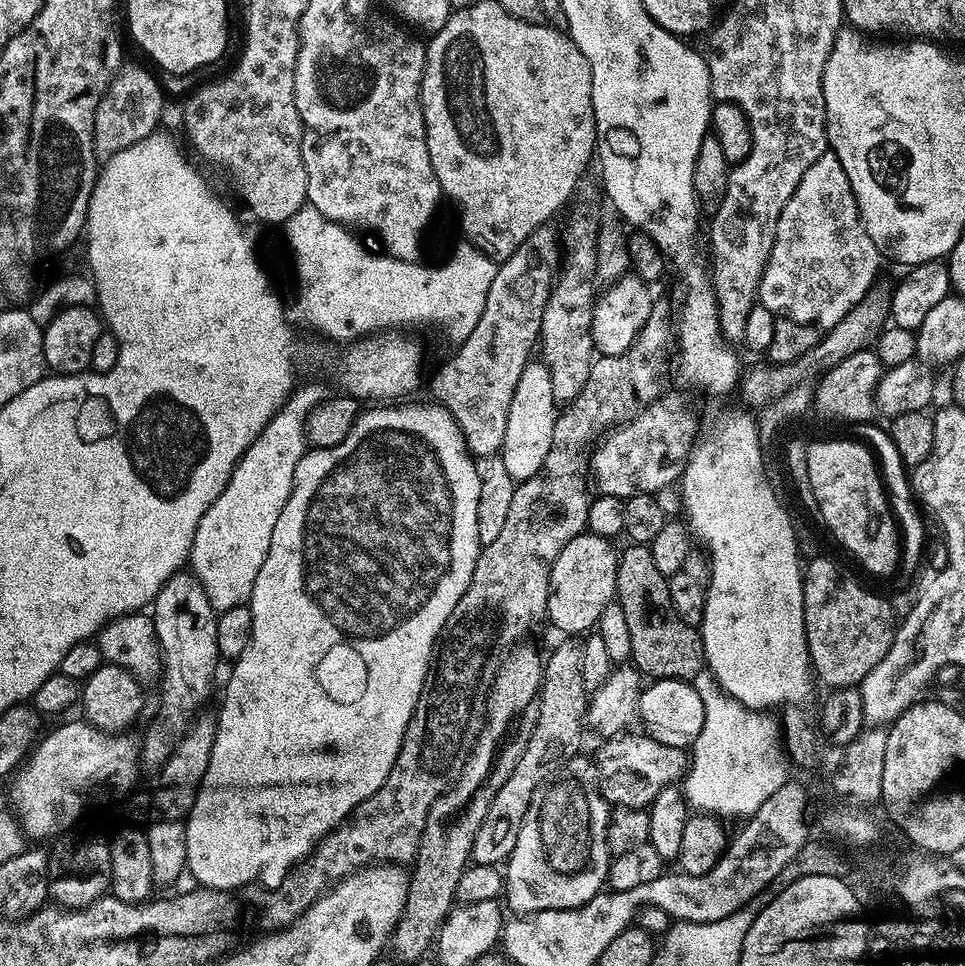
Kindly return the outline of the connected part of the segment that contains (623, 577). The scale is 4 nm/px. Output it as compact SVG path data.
M634 543L627 547L619 553L616 600L622 614L626 614L626 630L630 630L631 663L648 678L691 681L706 664L704 640L699 631L678 614L670 598L668 577L654 566L651 547Z

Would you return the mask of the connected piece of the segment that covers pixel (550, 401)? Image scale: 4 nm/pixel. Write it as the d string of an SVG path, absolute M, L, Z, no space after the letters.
M542 362L528 363L522 370L518 386L514 386L514 398L510 398L504 444L498 453L506 462L506 471L512 480L528 480L542 470L546 454L550 454L550 438L554 438L557 415L558 401L550 390L550 374Z

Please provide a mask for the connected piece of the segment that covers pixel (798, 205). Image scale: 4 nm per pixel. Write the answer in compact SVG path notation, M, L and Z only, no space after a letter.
M829 150L822 153L806 174L802 174L798 190L790 194L790 202L786 202L778 218L774 246L760 279L758 302L766 306L766 310L775 312L777 317L789 316L792 320L816 324L827 330L842 322L842 318L846 318L846 314L872 291L878 280L876 275L880 272L880 263L882 257L878 246L870 242L870 234L866 234L860 221L854 190L850 190L850 178L846 178L842 162L838 162L836 155Z

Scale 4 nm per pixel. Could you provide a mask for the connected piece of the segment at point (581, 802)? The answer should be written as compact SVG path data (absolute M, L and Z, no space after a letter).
M577 754L540 789L534 794L530 802L530 810L526 810L526 818L522 822L522 830L518 830L518 842L514 842L514 850L509 854L506 861L506 871L503 873L504 890L503 895L508 896L508 904L516 914L531 914L534 912L545 912L546 910L562 910L563 908L577 908L586 902L590 902L595 896L600 895L608 879L608 865L610 863L610 853L608 851L608 818L610 815L610 805L603 796L600 795L600 785L598 783L598 773L595 763L588 760L584 754Z

